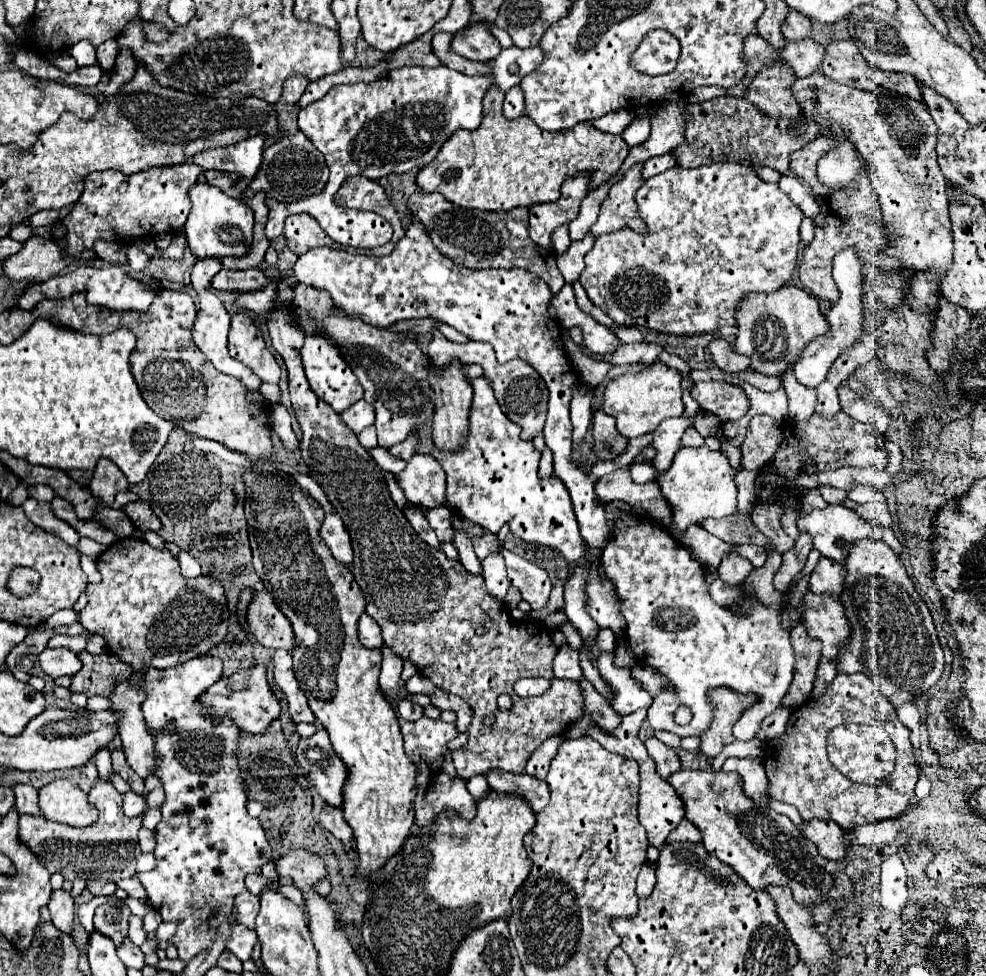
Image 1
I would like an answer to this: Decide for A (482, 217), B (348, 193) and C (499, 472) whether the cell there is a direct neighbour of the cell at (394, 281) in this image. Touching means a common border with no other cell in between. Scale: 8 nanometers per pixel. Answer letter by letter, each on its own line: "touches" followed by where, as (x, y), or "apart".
A: touches (480, 269)
B: touches (375, 255)
C: touches (573, 509)

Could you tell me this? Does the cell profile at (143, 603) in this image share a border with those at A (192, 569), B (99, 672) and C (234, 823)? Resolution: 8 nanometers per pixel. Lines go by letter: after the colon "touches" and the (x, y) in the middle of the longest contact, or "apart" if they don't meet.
A: touches (183, 574)
B: touches (122, 661)
C: touches (172, 666)

